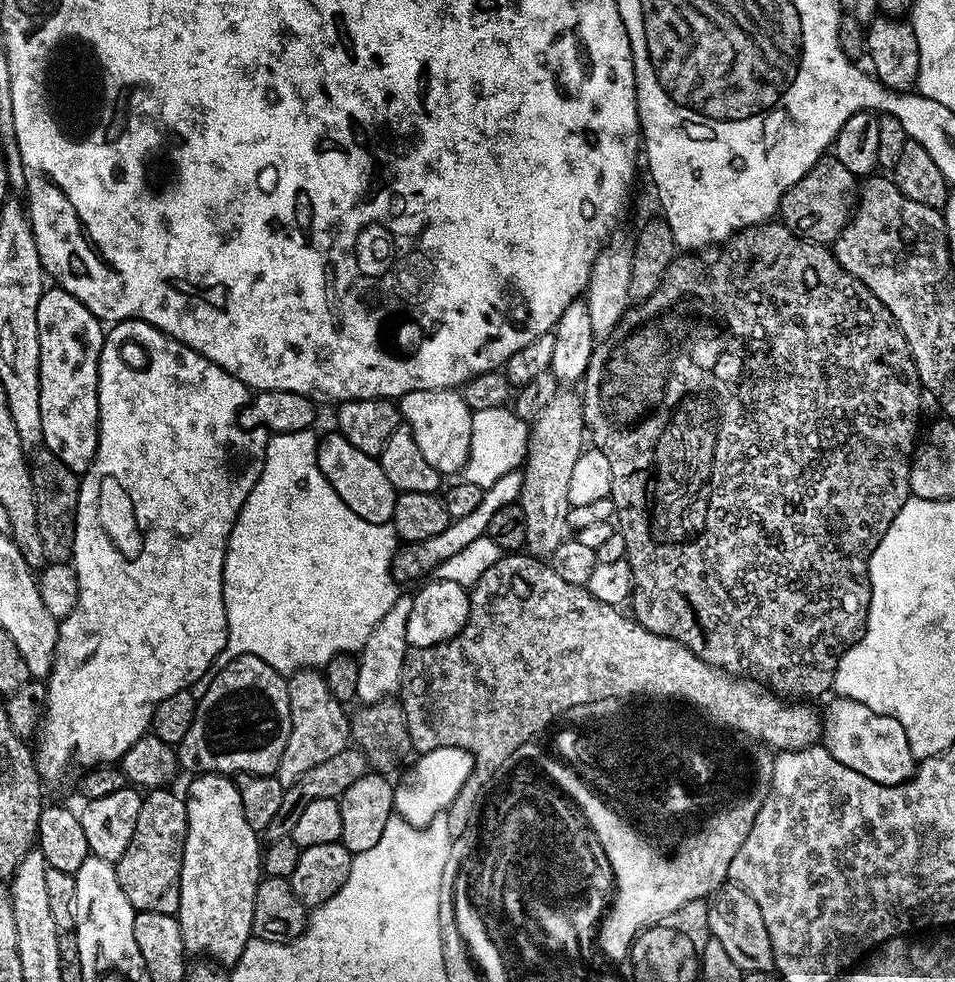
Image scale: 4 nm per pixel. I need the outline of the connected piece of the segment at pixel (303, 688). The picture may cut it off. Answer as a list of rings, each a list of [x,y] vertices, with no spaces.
[[[302,668],[287,677],[288,697],[290,698],[290,738],[286,742],[286,750],[282,750],[282,758],[275,770],[275,777],[284,789],[288,788],[302,774],[314,770],[322,762],[334,758],[342,749],[350,744],[350,716],[345,705],[341,704],[334,694],[330,694],[330,686],[326,686],[323,671],[314,668]]]

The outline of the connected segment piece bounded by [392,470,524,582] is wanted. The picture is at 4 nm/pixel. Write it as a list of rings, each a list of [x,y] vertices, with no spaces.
[[[520,470],[498,478],[498,482],[494,482],[494,486],[484,489],[482,502],[478,502],[477,509],[471,514],[466,514],[466,518],[453,520],[452,523],[446,526],[446,530],[442,530],[442,534],[434,534],[434,538],[408,542],[397,547],[396,556],[392,560],[392,577],[398,582],[420,579],[420,581],[423,581],[429,574],[435,573],[442,562],[454,558],[454,554],[458,554],[458,550],[470,546],[470,542],[474,542],[474,538],[485,535],[490,526],[490,521],[493,520],[494,514],[498,510],[519,501],[523,481],[524,474]]]

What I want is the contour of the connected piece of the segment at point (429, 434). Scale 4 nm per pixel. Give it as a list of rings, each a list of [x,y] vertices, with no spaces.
[[[450,388],[438,390],[414,390],[399,397],[398,407],[403,423],[412,431],[422,458],[442,474],[459,473],[470,454],[472,437],[472,414],[463,395]]]

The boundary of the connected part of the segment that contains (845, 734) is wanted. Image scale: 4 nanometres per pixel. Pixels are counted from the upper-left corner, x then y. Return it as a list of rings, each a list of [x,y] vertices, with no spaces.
[[[836,698],[833,701],[828,708],[828,716],[826,712],[826,723],[822,728],[822,744],[828,753],[838,758],[842,766],[858,770],[858,774],[870,778],[870,782],[886,786],[906,783],[915,772],[918,761],[912,755],[906,730],[902,730],[902,722],[893,716],[878,714],[857,700]]]

